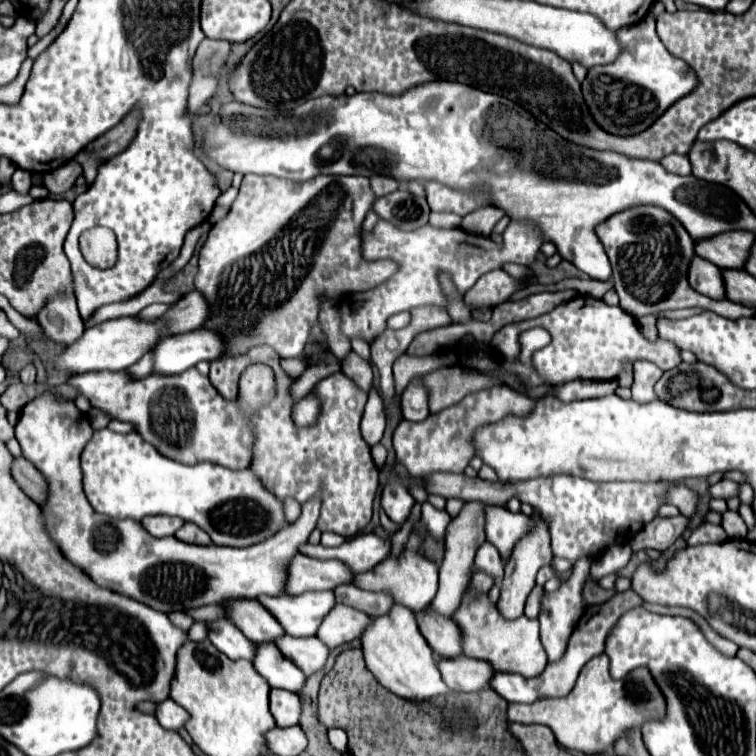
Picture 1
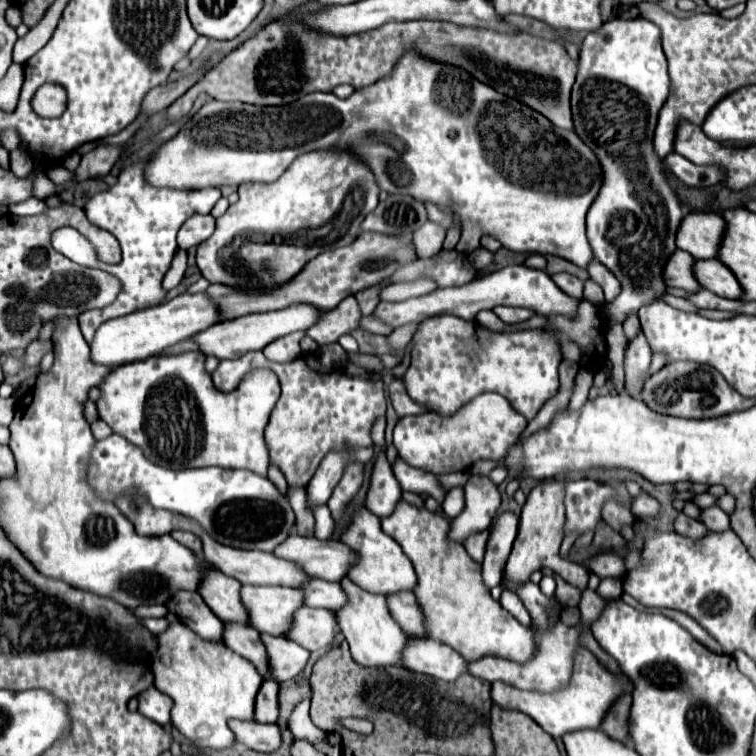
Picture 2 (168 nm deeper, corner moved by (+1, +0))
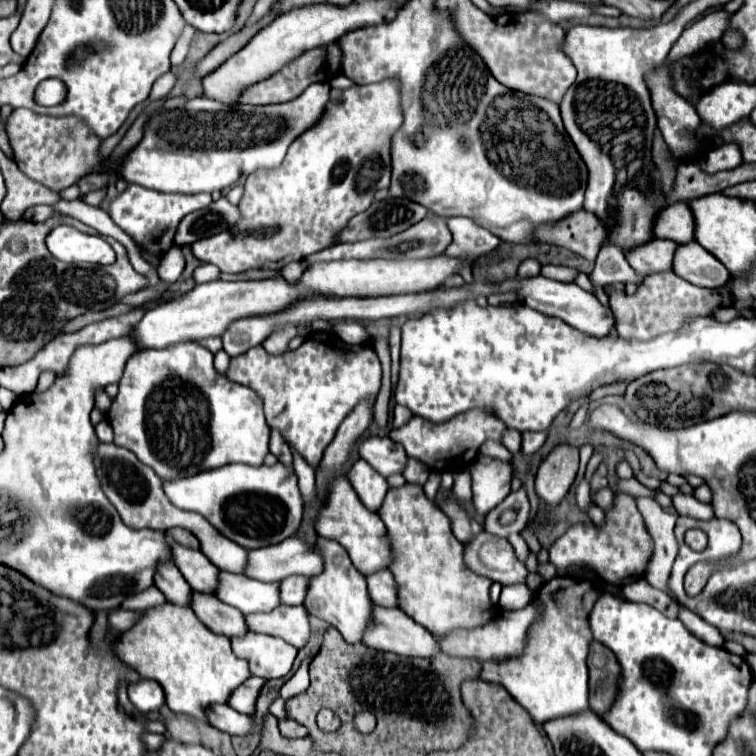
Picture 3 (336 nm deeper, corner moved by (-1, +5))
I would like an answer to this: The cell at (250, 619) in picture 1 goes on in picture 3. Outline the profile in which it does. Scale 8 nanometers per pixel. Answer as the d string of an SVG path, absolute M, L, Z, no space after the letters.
M167 535L167 543L171 543L173 563L183 573L183 577L187 579L191 589L199 591L199 593L213 595L215 587L217 587L219 569L213 563L209 563L209 559L201 551L183 547L183 545L175 543L169 535Z

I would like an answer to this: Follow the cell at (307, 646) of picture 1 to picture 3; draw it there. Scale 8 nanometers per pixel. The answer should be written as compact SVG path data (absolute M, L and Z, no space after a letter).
M247 633L243 639L231 639L231 647L237 657L247 659L251 675L263 679L285 677L297 655L293 645L261 633Z

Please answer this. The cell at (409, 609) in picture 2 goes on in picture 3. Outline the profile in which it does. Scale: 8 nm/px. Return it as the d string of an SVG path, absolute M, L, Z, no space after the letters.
M389 569L375 571L375 575L367 575L367 591L371 601L381 607L397 607L397 589L395 579Z

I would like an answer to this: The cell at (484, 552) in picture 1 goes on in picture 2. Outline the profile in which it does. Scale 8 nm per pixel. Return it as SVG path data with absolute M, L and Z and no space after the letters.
M479 532L479 534L473 534L465 540L465 550L469 552L469 556L475 560L475 562L483 562L483 556L485 556L485 546L487 546L487 538L489 538L489 532Z

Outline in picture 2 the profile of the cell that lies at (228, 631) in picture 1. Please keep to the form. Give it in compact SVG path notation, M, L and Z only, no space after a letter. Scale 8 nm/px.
M177 592L167 604L169 612L177 614L185 626L189 626L203 640L223 644L225 624L213 614L199 592Z

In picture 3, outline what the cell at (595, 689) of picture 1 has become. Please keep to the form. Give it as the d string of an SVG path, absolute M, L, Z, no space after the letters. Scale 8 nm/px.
M553 577L533 595L535 603L543 603L543 619L531 627L531 643L519 659L507 663L481 663L479 679L499 683L507 693L525 707L533 723L539 727L549 719L573 715L589 709L589 675L587 675L587 639L593 639L589 629L589 613L601 597L597 587L585 579Z

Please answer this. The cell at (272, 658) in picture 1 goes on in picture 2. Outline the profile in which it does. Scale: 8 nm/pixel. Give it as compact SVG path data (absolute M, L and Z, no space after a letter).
M225 624L225 646L249 660L265 680L273 680L271 668L267 664L265 644L261 644L261 636L255 628L247 628L241 624Z

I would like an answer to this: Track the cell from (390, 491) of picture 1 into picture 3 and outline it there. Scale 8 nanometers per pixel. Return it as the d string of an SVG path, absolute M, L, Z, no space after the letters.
M357 459L347 471L347 479L355 487L355 493L369 511L377 511L381 507L389 485L385 477L381 477L367 461Z

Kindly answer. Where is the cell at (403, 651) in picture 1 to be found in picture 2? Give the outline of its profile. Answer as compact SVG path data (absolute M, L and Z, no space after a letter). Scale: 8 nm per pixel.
M343 578L341 584L343 584L345 592L349 594L349 604L337 612L337 620L339 620L345 640L351 646L353 660L365 668L373 668L373 666L405 668L401 658L403 658L403 650L409 644L409 636L393 620L389 606L387 606L387 598L381 594L371 594L371 592L357 588L357 584L353 584L349 578Z

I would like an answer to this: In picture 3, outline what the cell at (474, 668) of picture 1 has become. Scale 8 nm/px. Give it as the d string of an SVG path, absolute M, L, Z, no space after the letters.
M375 607L375 623L363 635L363 645L405 657L433 657L439 653L435 635L397 607Z

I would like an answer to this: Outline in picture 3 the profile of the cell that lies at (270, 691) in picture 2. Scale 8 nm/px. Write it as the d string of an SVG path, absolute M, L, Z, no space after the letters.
M249 677L243 685L239 685L235 691L231 691L231 699L227 699L227 705L239 713L251 715L255 709L255 699L257 699L263 683L265 683L265 679Z

